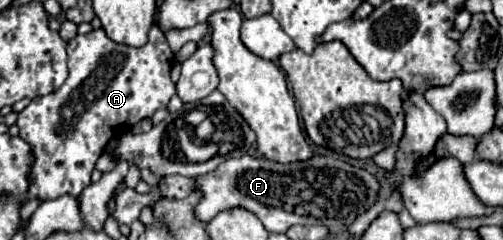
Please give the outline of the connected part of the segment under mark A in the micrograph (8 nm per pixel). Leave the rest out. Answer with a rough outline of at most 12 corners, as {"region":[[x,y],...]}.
{"region":[[151,27],[67,43],[69,77],[17,119],[23,203],[77,197],[121,131],[165,107],[175,61]]}

